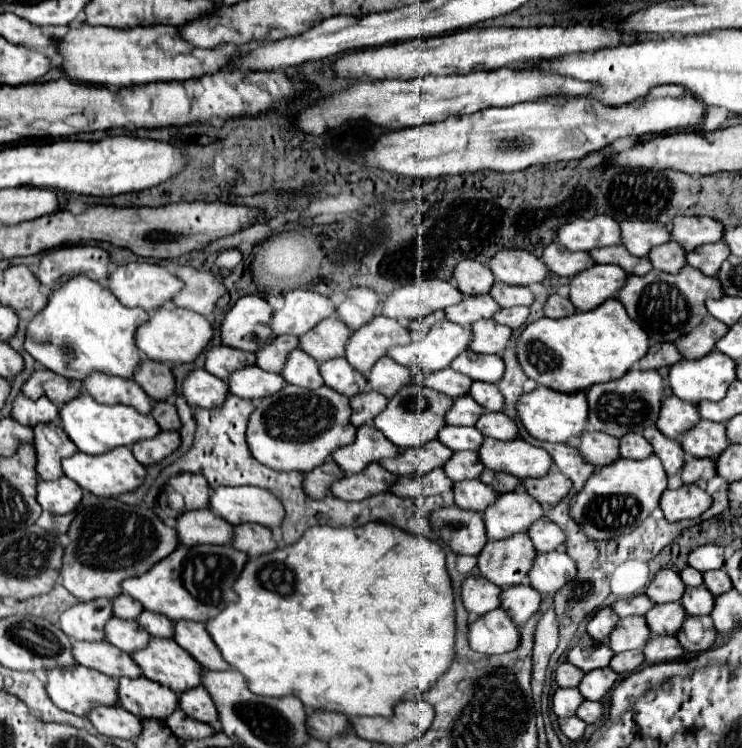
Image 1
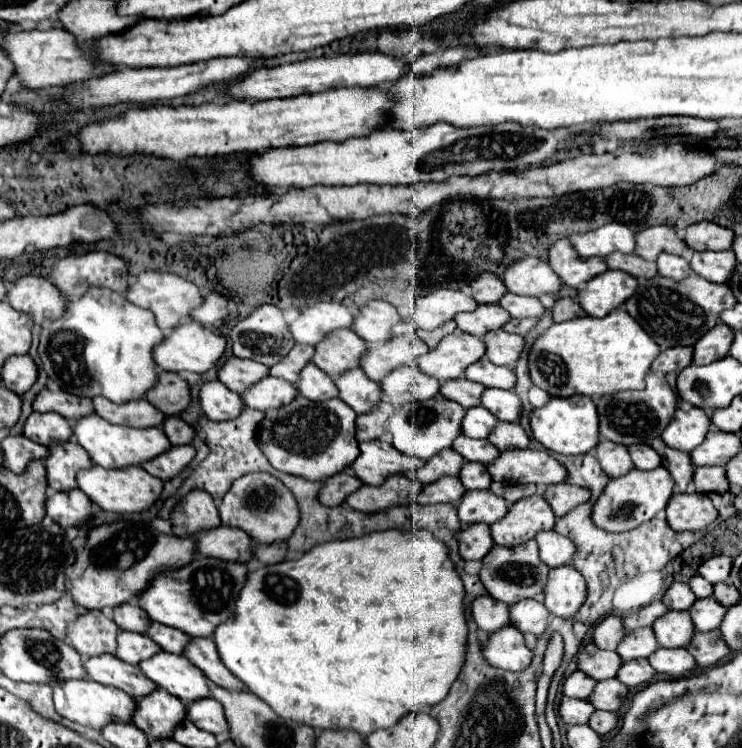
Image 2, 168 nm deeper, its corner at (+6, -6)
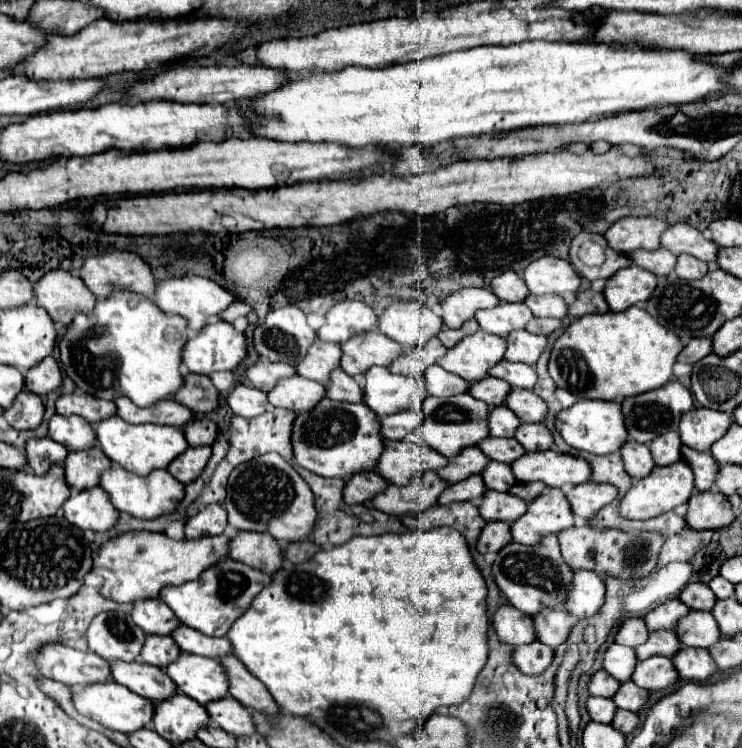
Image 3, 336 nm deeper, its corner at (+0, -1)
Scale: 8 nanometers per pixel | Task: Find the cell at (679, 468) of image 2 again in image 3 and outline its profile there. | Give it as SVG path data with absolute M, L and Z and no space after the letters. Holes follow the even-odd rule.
M689 446L681 448L681 456L695 474L695 492L711 490L717 474L717 462L713 460L713 456L707 452L697 452Z

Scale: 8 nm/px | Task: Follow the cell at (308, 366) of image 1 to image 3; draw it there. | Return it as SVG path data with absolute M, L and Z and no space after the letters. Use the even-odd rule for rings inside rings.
M339 366L331 370L329 382L325 384L327 396L331 400L345 400L345 402L361 402L361 388L359 384L347 376Z

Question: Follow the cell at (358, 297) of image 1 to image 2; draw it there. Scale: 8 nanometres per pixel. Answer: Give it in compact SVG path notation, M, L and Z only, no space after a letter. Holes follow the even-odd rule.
M371 301L355 315L353 331L367 343L385 343L393 339L393 325L401 323L403 317L387 301Z

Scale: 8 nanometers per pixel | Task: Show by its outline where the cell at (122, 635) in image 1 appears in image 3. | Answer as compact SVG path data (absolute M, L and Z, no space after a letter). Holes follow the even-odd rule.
M149 634L149 636L145 636L145 644L141 648L139 660L153 664L153 666L159 666L159 668L165 668L179 654L181 654L181 648L173 642L173 638Z

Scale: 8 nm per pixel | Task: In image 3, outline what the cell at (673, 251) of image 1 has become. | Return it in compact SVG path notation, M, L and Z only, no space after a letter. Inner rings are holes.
M679 254L675 264L675 274L683 280L699 280L707 274L707 264L689 254Z

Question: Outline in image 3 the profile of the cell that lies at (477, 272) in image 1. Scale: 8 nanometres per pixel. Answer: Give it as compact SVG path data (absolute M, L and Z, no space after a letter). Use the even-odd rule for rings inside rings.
M503 272L489 282L489 290L503 302L523 302L529 290L515 272Z

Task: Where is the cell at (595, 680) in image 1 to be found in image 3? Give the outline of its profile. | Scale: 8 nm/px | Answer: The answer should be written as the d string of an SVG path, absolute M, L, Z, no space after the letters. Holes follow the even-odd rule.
M627 680L627 682L621 682L617 694L613 696L613 702L617 708L623 708L623 710L631 710L631 712L639 712L645 702L647 702L647 690L639 688L635 682Z

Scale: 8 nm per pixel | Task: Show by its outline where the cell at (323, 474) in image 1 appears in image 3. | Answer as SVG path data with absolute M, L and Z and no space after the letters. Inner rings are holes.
M363 470L349 478L349 482L343 490L343 500L345 500L345 504L363 504L363 502L371 500L375 494L379 494L381 490L385 490L385 486L387 486L387 482L377 472Z

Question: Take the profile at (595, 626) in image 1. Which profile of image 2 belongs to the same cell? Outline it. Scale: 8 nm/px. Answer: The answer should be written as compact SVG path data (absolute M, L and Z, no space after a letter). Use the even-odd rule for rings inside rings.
M609 615L605 617L603 621L599 621L595 625L595 631L593 631L593 641L601 647L601 649L611 649L615 651L617 645L623 641L623 635L627 635L623 623L621 623L621 617L617 615Z

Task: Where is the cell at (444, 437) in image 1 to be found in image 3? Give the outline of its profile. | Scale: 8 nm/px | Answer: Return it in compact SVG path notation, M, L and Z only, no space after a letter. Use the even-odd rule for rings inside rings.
M487 436L487 438L483 438L477 444L477 448L487 458L503 462L503 464L509 464L509 462L517 460L521 454L525 454L523 446L515 438L493 438L493 436Z

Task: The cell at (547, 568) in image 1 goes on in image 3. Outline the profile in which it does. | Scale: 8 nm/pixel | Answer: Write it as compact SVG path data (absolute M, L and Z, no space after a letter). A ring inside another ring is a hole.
M573 570L573 582L567 592L565 610L575 618L589 618L593 616L605 596L603 580L591 570Z

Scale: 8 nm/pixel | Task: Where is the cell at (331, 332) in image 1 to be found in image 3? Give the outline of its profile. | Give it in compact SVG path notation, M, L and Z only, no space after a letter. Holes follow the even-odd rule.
M369 330L363 334L351 336L347 342L341 344L341 362L339 366L349 374L357 376L363 374L369 366L389 366L397 354L403 352L401 344L393 342L379 330Z

